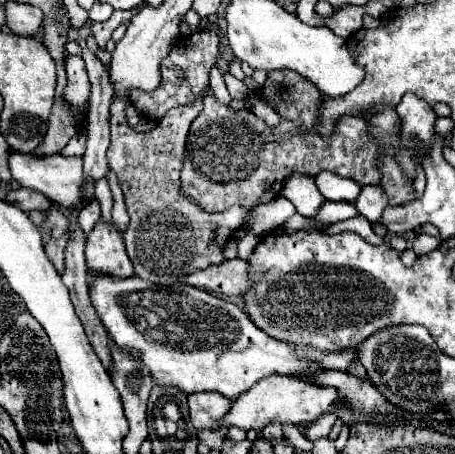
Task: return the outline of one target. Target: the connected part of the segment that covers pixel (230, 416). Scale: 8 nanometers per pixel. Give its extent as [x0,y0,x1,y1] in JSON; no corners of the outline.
[216,375,336,431]

